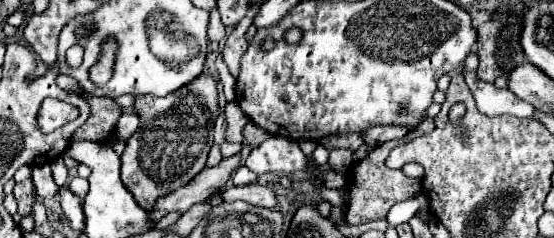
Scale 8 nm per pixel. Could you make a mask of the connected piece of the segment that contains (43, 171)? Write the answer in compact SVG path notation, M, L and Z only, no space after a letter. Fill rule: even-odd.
M49 165L33 167L33 177L31 179L33 179L33 185L35 185L35 193L41 195L43 199L49 199L49 197L53 197L59 191L59 187L55 185L55 181L51 177Z

